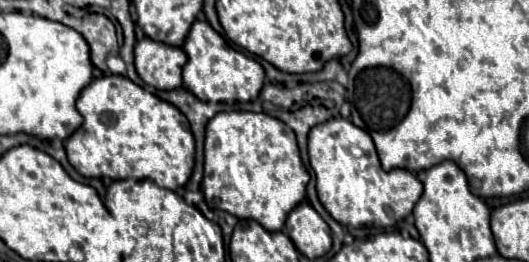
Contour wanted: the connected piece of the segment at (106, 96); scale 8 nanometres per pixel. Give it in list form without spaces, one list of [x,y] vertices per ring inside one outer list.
[[[107,74],[95,78],[79,96],[77,110],[83,116],[81,128],[65,140],[65,150],[71,166],[85,178],[111,178],[111,180],[151,180],[153,184],[177,190],[187,184],[195,164],[195,140],[185,116],[173,106],[145,88],[133,84],[125,76]]]

